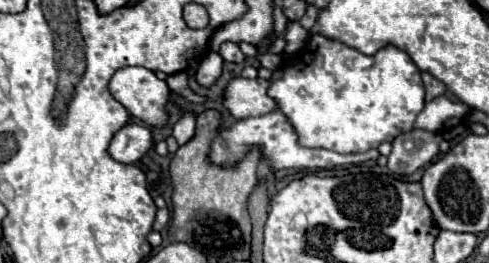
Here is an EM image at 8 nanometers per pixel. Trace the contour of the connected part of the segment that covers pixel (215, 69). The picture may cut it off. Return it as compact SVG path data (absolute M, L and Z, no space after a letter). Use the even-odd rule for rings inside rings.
M207 52L195 74L197 82L201 86L211 86L221 76L221 66L223 66L223 58L219 58L217 52Z

